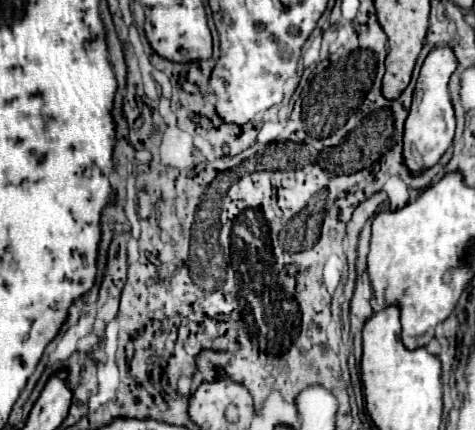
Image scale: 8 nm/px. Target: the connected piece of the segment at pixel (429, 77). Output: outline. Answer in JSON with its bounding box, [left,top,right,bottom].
[402,46,456,176]

